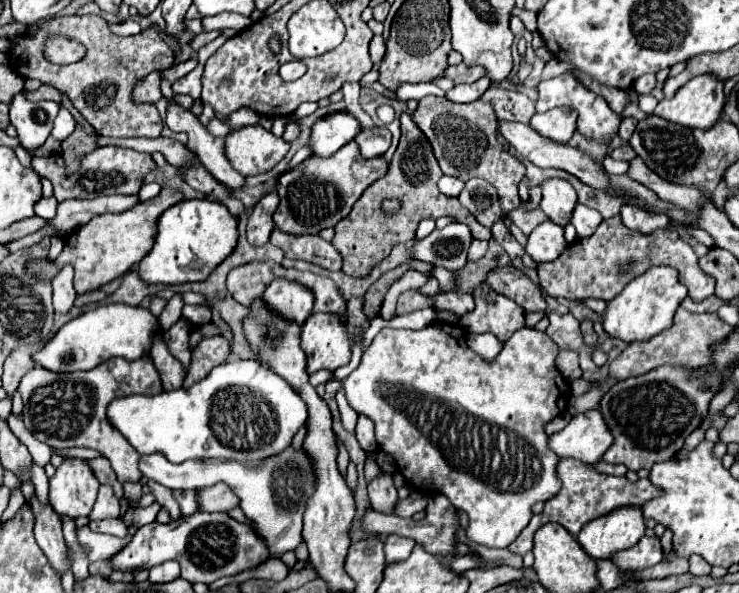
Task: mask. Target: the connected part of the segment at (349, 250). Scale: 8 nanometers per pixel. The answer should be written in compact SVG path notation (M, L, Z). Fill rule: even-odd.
M408 113L400 115L400 123L402 123L402 137L400 137L400 145L392 157L392 163L388 167L388 173L378 179L376 183L372 183L362 197L358 199L358 203L354 205L354 209L350 211L348 217L344 217L342 221L338 221L336 235L332 239L332 245L340 251L344 265L342 271L350 277L366 277L372 267L376 263L380 263L384 257L390 255L392 247L396 243L406 243L412 239L412 233L416 233L416 227L420 223L420 219L424 217L444 217L444 215L454 215L460 223L466 223L470 227L470 233L474 239L482 239L488 241L492 237L490 229L482 227L474 215L470 215L456 197L446 197L438 191L436 183L442 177L442 171L438 167L438 161L432 153L432 147L428 143L428 139L424 137L424 133L414 125L414 121L410 119ZM382 199L398 199L400 201L400 209L398 211L382 211Z

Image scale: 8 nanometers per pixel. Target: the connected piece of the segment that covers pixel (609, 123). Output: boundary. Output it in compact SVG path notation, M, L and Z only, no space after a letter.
M566 73L564 77L554 77L550 81L542 81L538 85L538 91L540 91L540 97L538 97L538 103L536 103L538 113L554 109L554 107L568 107L568 109L578 111L578 131L582 131L584 135L594 137L598 141L610 141L616 135L622 119L608 107L608 103L602 97L596 97L592 91L582 87L578 83L578 79L572 77L570 73Z

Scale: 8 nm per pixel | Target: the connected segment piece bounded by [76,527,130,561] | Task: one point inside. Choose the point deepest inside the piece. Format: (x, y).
(98, 546)

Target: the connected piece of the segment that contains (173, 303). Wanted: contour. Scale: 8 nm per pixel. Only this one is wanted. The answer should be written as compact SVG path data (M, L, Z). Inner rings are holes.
M174 295L174 297L166 303L164 311L162 311L160 317L158 317L158 323L160 323L162 331L168 331L168 329L182 317L182 307L184 307L182 295Z

